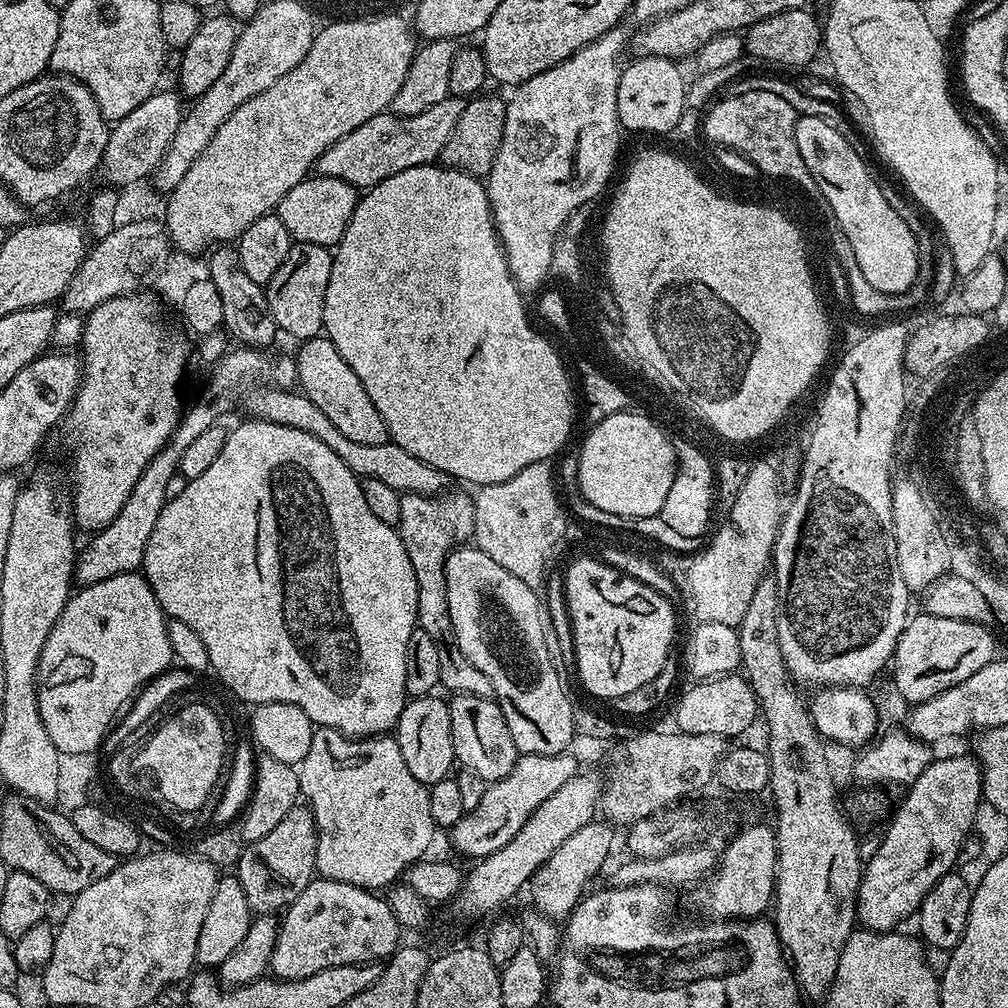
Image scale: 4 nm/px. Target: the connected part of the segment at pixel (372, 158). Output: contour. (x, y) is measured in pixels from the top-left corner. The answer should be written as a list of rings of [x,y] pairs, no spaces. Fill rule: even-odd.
[[[449,95],[442,102],[434,102],[430,110],[422,114],[398,116],[395,112],[379,112],[374,118],[362,122],[358,130],[350,130],[346,138],[338,138],[316,159],[315,171],[321,176],[338,178],[357,190],[367,190],[402,170],[414,166],[435,164],[440,160],[442,146],[450,138],[458,118],[462,118],[465,101],[459,96]]]

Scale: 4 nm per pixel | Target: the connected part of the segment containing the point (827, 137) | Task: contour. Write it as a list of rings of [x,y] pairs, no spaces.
[[[800,116],[794,126],[794,142],[798,142],[798,150],[810,175],[817,182],[818,189],[831,212],[834,224],[841,228],[842,236],[850,240],[854,255],[858,260],[859,269],[875,290],[883,292],[907,292],[916,280],[919,268],[919,252],[914,234],[910,227],[902,220],[880,189],[881,181],[872,177],[868,164],[856,153],[856,144],[847,140],[834,126],[822,122],[822,118],[813,116]]]

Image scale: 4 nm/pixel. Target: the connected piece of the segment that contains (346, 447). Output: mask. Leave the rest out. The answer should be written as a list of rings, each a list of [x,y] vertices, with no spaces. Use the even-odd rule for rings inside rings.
[[[260,386],[249,391],[246,396],[249,417],[257,420],[269,420],[278,426],[294,426],[294,430],[306,430],[306,434],[318,438],[318,442],[326,442],[355,476],[364,480],[378,478],[378,482],[386,482],[398,493],[422,494],[423,496],[439,496],[447,493],[450,488],[450,477],[442,470],[422,462],[422,458],[414,458],[414,454],[406,454],[402,446],[391,442],[379,444],[378,446],[365,446],[363,442],[354,442],[330,422],[330,417],[326,415],[320,407],[314,406],[310,398],[299,390],[287,390],[275,386]],[[449,484],[449,485],[448,485]]]

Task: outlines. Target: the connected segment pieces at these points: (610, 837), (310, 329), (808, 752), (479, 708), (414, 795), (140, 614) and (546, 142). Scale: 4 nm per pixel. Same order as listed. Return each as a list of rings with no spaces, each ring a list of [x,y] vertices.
[[[593,822],[582,826],[582,830],[577,830],[550,854],[550,858],[542,867],[532,875],[530,889],[532,888],[532,900],[535,911],[544,916],[549,916],[551,920],[560,922],[571,914],[572,909],[580,903],[585,895],[588,883],[600,872],[600,867],[608,860],[608,855],[612,852],[612,843],[616,836],[613,825],[608,822]]]
[[[293,242],[290,246],[290,250],[286,254],[286,258],[282,262],[282,266],[278,266],[278,270],[274,273],[274,278],[270,278],[270,282],[264,288],[264,297],[266,298],[266,302],[270,306],[270,314],[274,318],[274,322],[276,323],[277,329],[281,333],[284,332],[288,336],[293,336],[296,339],[296,342],[303,342],[305,340],[309,340],[310,338],[314,338],[315,336],[321,335],[324,330],[324,303],[326,302],[326,286],[330,286],[330,270],[332,269],[332,257],[333,253],[329,251],[329,249],[323,248],[322,246],[318,246],[314,242]]]
[[[766,574],[758,582],[758,590],[754,590],[754,598],[750,598],[750,606],[746,610],[746,614],[742,617],[742,622],[738,626],[740,641],[742,642],[742,662],[740,667],[743,675],[746,677],[748,685],[756,692],[759,711],[762,713],[762,720],[768,723],[768,745],[766,751],[769,755],[770,762],[770,778],[768,779],[768,788],[772,792],[772,800],[776,803],[776,824],[774,823],[774,831],[776,833],[776,887],[774,889],[774,912],[776,908],[776,916],[774,915],[774,923],[776,933],[780,939],[780,944],[784,947],[784,954],[788,957],[788,962],[792,970],[793,976],[796,977],[796,987],[809,1001],[823,1001],[827,997],[828,990],[831,988],[836,970],[838,958],[844,949],[844,943],[852,936],[854,929],[857,927],[856,919],[856,899],[858,898],[858,890],[860,889],[860,877],[862,875],[862,844],[858,839],[856,841],[856,832],[848,825],[848,820],[844,817],[844,812],[840,809],[840,804],[836,801],[836,780],[832,777],[832,768],[828,765],[828,756],[824,753],[826,747],[825,741],[822,739],[819,730],[816,728],[816,723],[812,720],[812,713],[806,700],[800,697],[801,689],[798,687],[792,675],[788,672],[788,668],[784,665],[782,658],[782,650],[778,646],[778,614],[780,613],[780,599],[778,598],[778,582],[775,575]]]
[[[474,694],[453,695],[448,700],[448,709],[459,767],[489,782],[506,778],[517,762],[518,753],[510,726],[506,726],[506,718],[495,699],[478,698]]]
[[[317,727],[310,738],[310,750],[306,750],[306,758],[300,760],[298,771],[301,797],[316,819],[316,870],[325,880],[346,882],[369,890],[387,889],[427,853],[424,851],[438,835],[434,818],[430,818],[428,788],[410,774],[395,735],[353,738],[343,736],[333,728]]]
[[[127,572],[106,578],[106,582],[83,585],[69,596],[58,622],[54,622],[54,630],[50,630],[46,646],[42,646],[42,658],[36,671],[38,710],[42,714],[42,726],[46,726],[46,734],[50,734],[50,742],[64,754],[96,752],[136,693],[155,676],[169,671],[173,664],[168,620],[143,574]]]
[[[624,26],[611,28],[594,42],[585,44],[570,58],[558,62],[542,74],[534,74],[519,85],[507,101],[506,126],[502,130],[502,146],[498,158],[486,177],[488,201],[492,207],[492,223],[504,247],[508,269],[521,293],[539,293],[549,279],[551,254],[556,237],[567,219],[588,201],[595,201],[612,176],[616,151],[620,148],[622,129],[618,118],[618,82],[622,71],[620,59],[630,48],[630,32]]]

